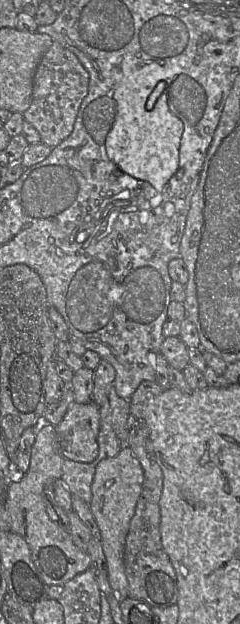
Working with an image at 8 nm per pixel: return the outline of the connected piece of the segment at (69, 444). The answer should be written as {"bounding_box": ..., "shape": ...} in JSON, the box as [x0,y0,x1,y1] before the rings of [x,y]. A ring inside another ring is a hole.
{"bounding_box":[55,401,100,463],"shape":[[[94,401],[72,403],[62,421],[55,426],[63,458],[82,463],[93,462],[99,453],[97,438],[100,426],[99,407]]]}

